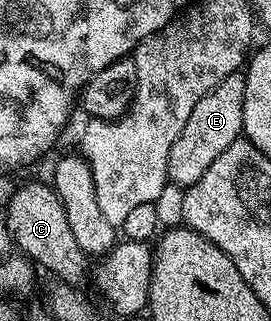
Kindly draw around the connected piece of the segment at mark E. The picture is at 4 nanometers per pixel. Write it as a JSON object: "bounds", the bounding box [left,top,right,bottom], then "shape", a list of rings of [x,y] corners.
{"bounds":[167,73,245,189],"shape":[[[238,73],[223,77],[215,89],[208,91],[191,109],[191,117],[187,117],[187,125],[183,125],[183,133],[175,137],[175,145],[171,145],[171,153],[167,161],[169,170],[169,183],[175,185],[178,183],[181,189],[190,187],[203,173],[207,173],[211,161],[227,149],[243,135],[243,97],[245,96],[245,76]]]}

